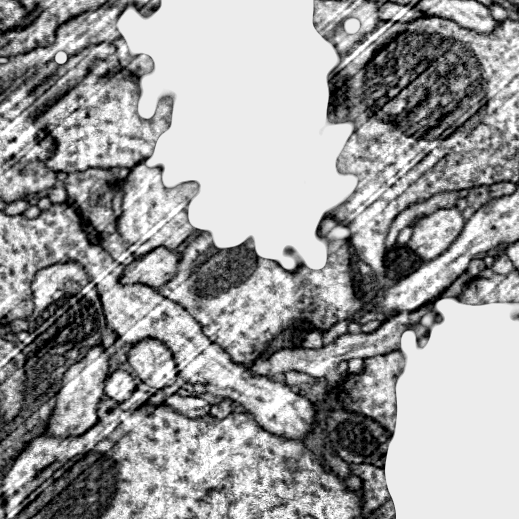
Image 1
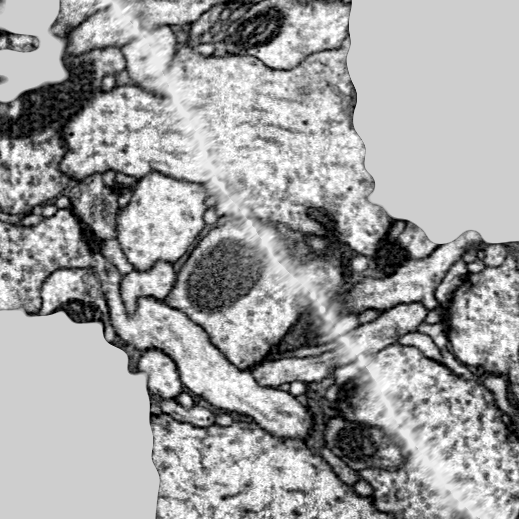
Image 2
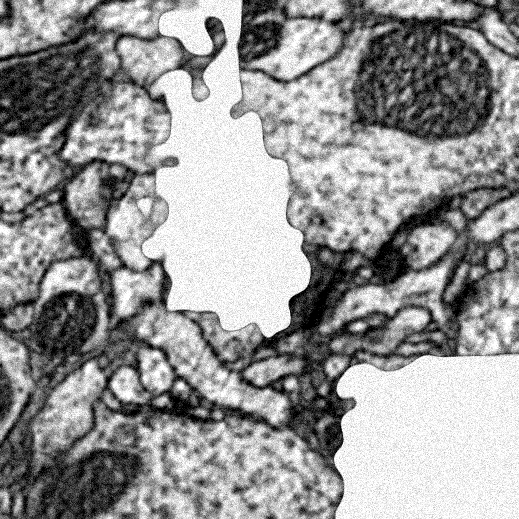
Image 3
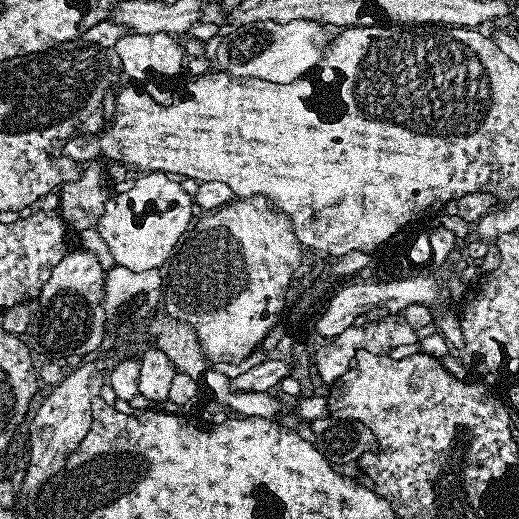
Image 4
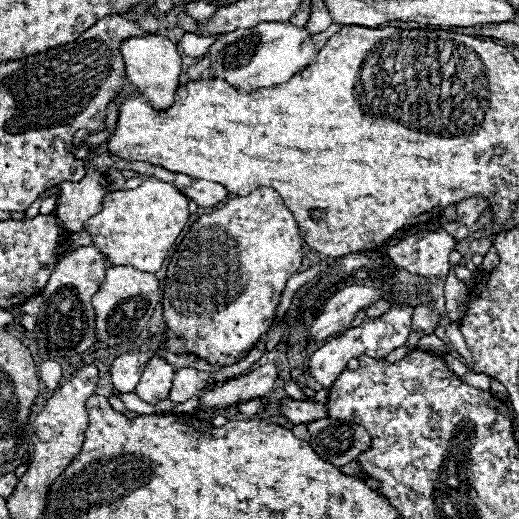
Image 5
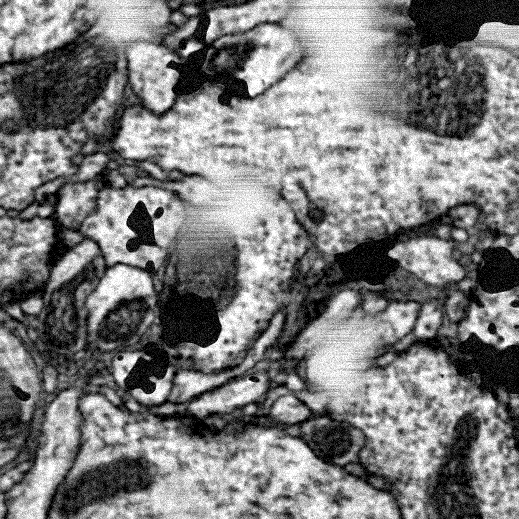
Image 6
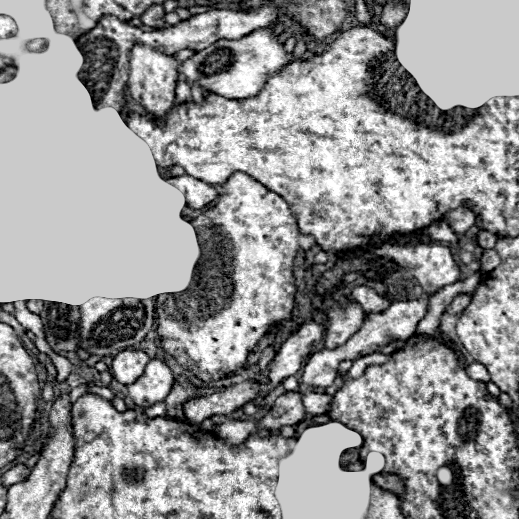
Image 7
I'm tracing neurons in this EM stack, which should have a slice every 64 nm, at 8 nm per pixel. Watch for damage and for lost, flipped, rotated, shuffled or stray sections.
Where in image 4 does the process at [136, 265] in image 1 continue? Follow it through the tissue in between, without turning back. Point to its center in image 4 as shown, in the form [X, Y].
[131, 296]

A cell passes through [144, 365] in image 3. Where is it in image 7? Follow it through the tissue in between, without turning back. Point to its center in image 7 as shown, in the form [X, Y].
[157, 383]

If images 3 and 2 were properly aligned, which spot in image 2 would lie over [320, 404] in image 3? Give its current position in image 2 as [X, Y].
[325, 411]

